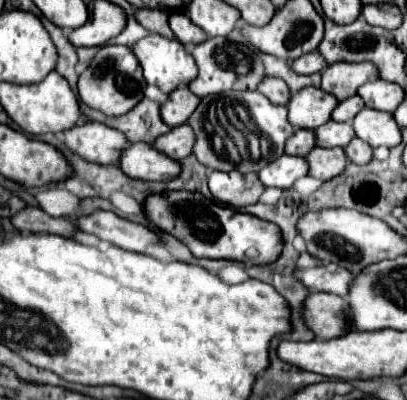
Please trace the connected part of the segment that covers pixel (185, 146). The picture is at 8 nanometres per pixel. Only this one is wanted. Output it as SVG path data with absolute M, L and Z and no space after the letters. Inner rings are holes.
M189 124L177 126L171 132L167 132L165 136L159 136L153 146L173 160L183 160L185 156L189 156L193 152L193 146L195 146L193 128Z

